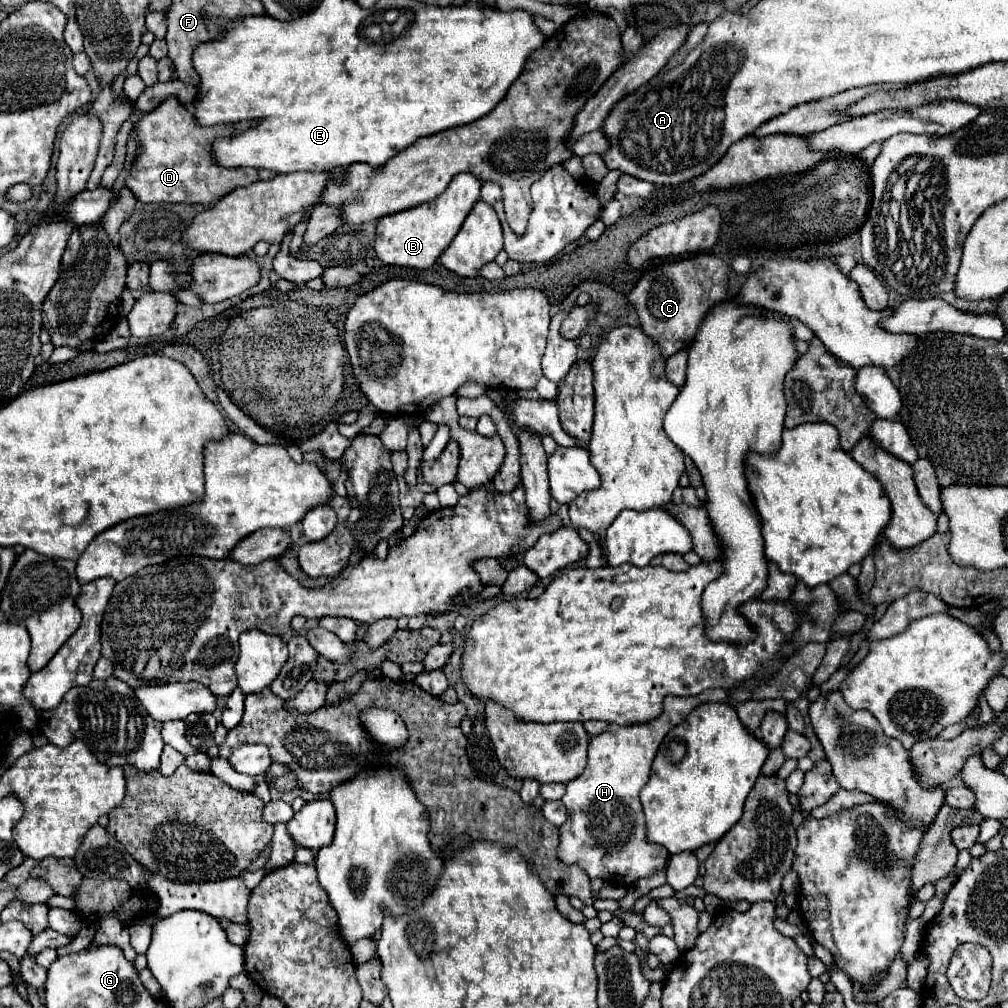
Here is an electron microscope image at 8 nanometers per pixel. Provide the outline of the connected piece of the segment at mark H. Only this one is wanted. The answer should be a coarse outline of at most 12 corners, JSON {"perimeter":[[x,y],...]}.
{"perimeter":[[698,703],[610,723],[562,803],[558,859],[626,887],[666,865],[638,793],[662,739]]}

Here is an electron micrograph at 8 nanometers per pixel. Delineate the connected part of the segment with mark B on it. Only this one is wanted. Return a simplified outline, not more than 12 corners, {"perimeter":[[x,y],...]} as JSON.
{"perimeter":[[460,173],[436,199],[378,221],[386,265],[432,267],[482,181]]}

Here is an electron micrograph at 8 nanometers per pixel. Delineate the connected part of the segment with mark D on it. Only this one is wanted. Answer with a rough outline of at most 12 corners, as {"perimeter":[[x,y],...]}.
{"perimeter":[[176,97],[138,117],[126,187],[140,203],[212,205],[258,169],[212,163],[216,137]]}

